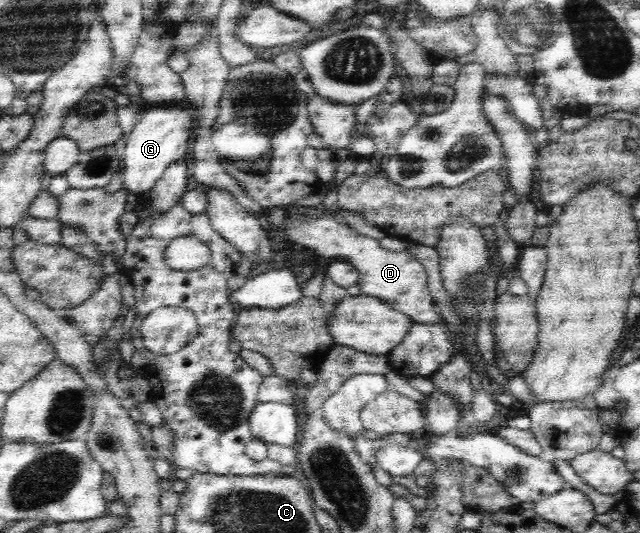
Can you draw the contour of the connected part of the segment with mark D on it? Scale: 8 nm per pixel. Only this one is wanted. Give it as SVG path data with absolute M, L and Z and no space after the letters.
M337 214L317 220L296 220L290 222L286 219L283 226L286 239L295 243L302 243L322 257L341 257L356 268L358 272L356 285L362 294L381 299L414 323L436 324L444 322L434 299L428 290L428 275L420 261L412 256L408 249L404 251L388 251L382 244L369 236L359 234L345 224Z

